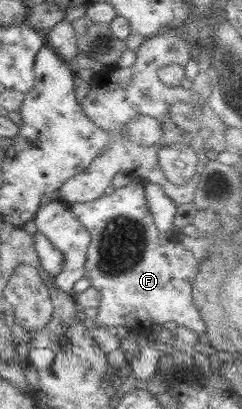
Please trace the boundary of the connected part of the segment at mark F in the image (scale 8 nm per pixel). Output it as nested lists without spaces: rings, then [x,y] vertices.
[[[131,181],[125,187],[115,189],[114,193],[103,194],[95,201],[72,204],[70,209],[91,237],[86,253],[84,277],[100,293],[98,316],[94,319],[98,327],[128,326],[137,334],[148,334],[156,324],[175,322],[178,327],[193,330],[203,338],[206,333],[205,321],[194,304],[191,292],[191,284],[199,271],[200,261],[197,258],[183,259],[187,251],[177,242],[177,237],[157,229],[147,205],[143,184]]]

